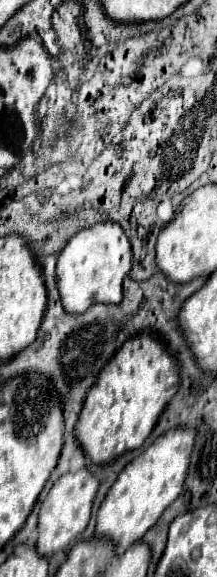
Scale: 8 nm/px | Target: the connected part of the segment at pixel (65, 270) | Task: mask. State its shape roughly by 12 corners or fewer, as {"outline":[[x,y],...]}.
{"outline":[[118,223],[78,231],[58,255],[68,313],[120,303],[132,247]]}

